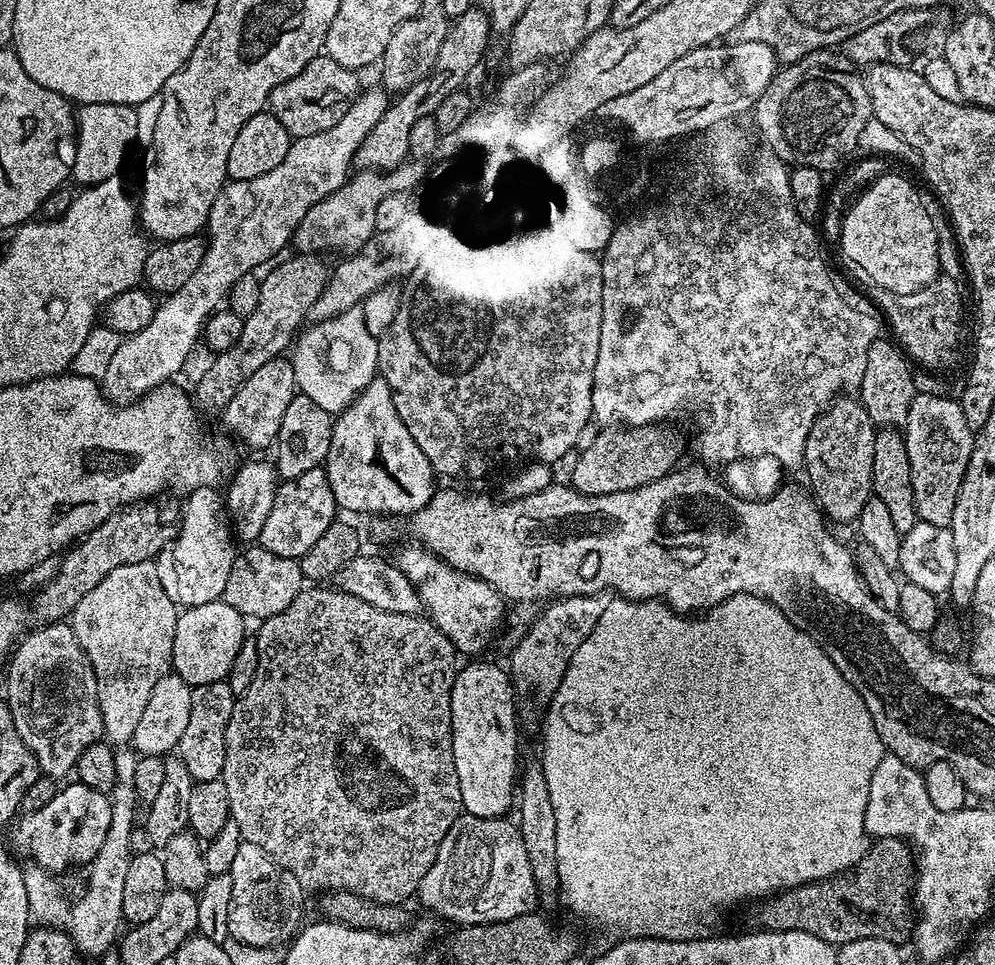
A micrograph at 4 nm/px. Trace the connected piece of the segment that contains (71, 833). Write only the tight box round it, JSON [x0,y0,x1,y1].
[11,782,111,874]

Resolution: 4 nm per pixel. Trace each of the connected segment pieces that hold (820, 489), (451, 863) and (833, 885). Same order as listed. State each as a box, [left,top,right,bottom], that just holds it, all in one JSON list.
[[802,398,876,524],[418,814,538,925],[757,840,914,946]]

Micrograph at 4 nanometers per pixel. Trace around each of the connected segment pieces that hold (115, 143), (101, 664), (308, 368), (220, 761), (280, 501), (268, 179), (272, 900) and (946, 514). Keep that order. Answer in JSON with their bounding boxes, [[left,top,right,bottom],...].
[[70,102,138,188],[70,560,179,744],[290,306,378,414],[178,679,238,781],[259,467,338,560],[206,90,389,289],[228,843,306,948],[902,391,974,528]]

